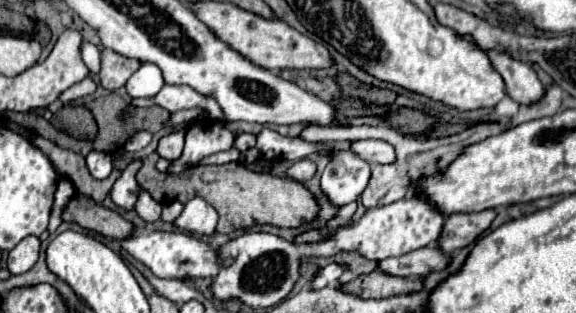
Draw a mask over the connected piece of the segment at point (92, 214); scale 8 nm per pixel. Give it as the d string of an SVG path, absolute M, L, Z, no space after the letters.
M84 194L72 196L68 206L62 212L64 222L76 222L86 230L98 232L106 238L114 240L124 240L132 232L132 224L118 216L114 210L108 210L100 204L96 204L92 198Z

